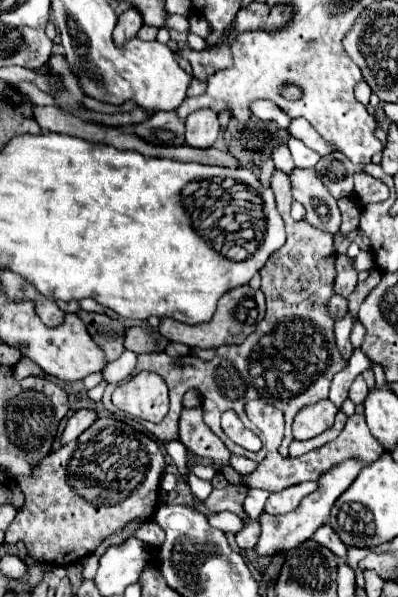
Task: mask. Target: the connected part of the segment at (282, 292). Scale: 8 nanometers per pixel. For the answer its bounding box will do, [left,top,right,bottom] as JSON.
[134,171,348,459]

